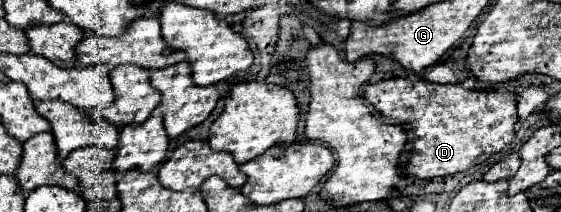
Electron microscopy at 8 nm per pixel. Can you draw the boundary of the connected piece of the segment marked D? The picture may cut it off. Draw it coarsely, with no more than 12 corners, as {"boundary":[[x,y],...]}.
{"boundary":[[388,78],[364,98],[408,130],[406,172],[448,176],[512,142],[514,92]]}

